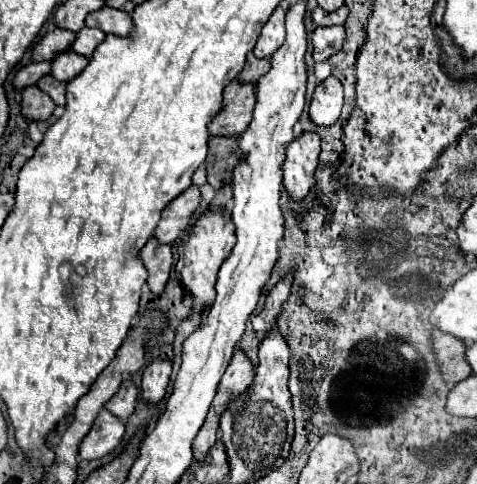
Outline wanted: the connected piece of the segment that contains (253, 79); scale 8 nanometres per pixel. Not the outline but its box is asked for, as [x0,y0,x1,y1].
[239,53,269,83]

